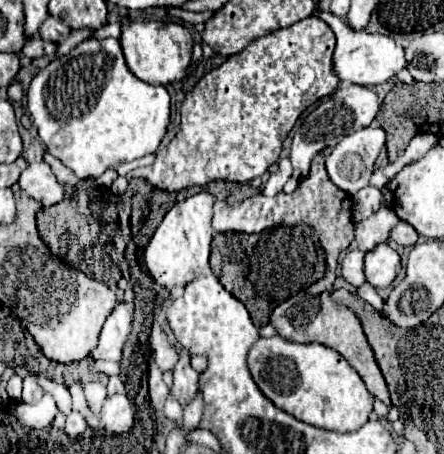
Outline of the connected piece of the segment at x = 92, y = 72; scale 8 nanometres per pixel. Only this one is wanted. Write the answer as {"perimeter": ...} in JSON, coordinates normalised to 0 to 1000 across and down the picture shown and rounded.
{"perimeter":[[[250,81],[196,86],[160,108],[160,117],[119,130],[74,170],[56,214],[61,249],[70,249],[74,275],[83,280],[106,333],[142,355],[142,363],[151,363],[151,372],[160,372],[178,394],[218,394],[241,372],[259,372],[268,359],[349,337],[376,293],[385,249],[376,196],[309,174],[282,143],[268,90]]]}

